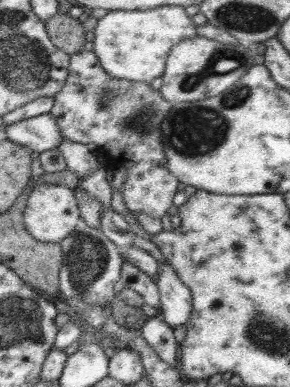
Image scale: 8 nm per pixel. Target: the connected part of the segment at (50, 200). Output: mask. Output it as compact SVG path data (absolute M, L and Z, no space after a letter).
M38 184L30 190L27 201L23 211L23 223L26 231L39 242L60 244L81 225L80 208L71 188L56 184Z

